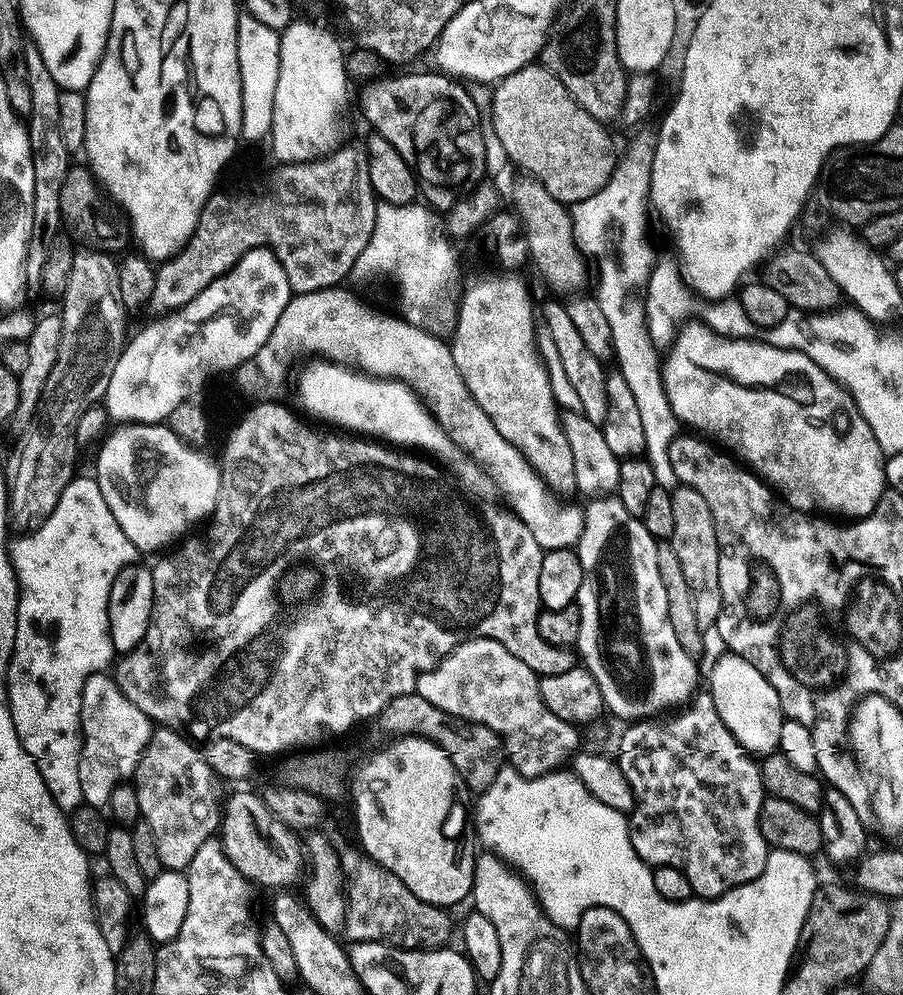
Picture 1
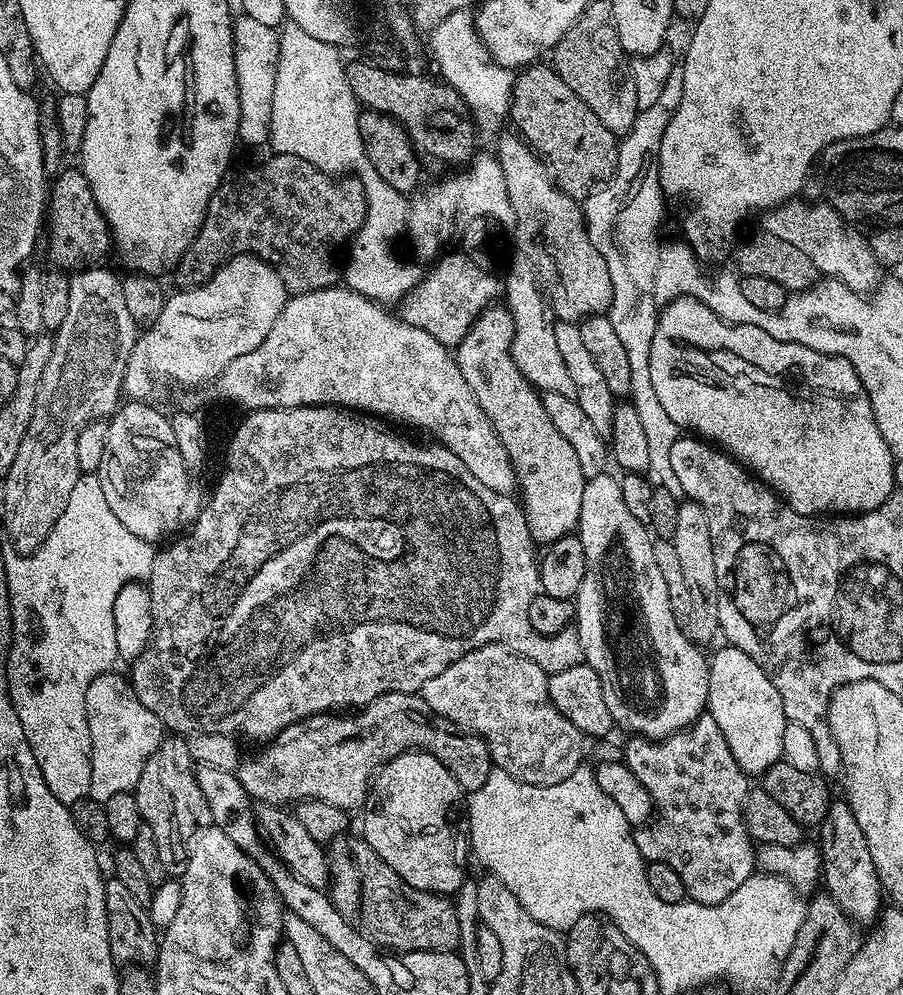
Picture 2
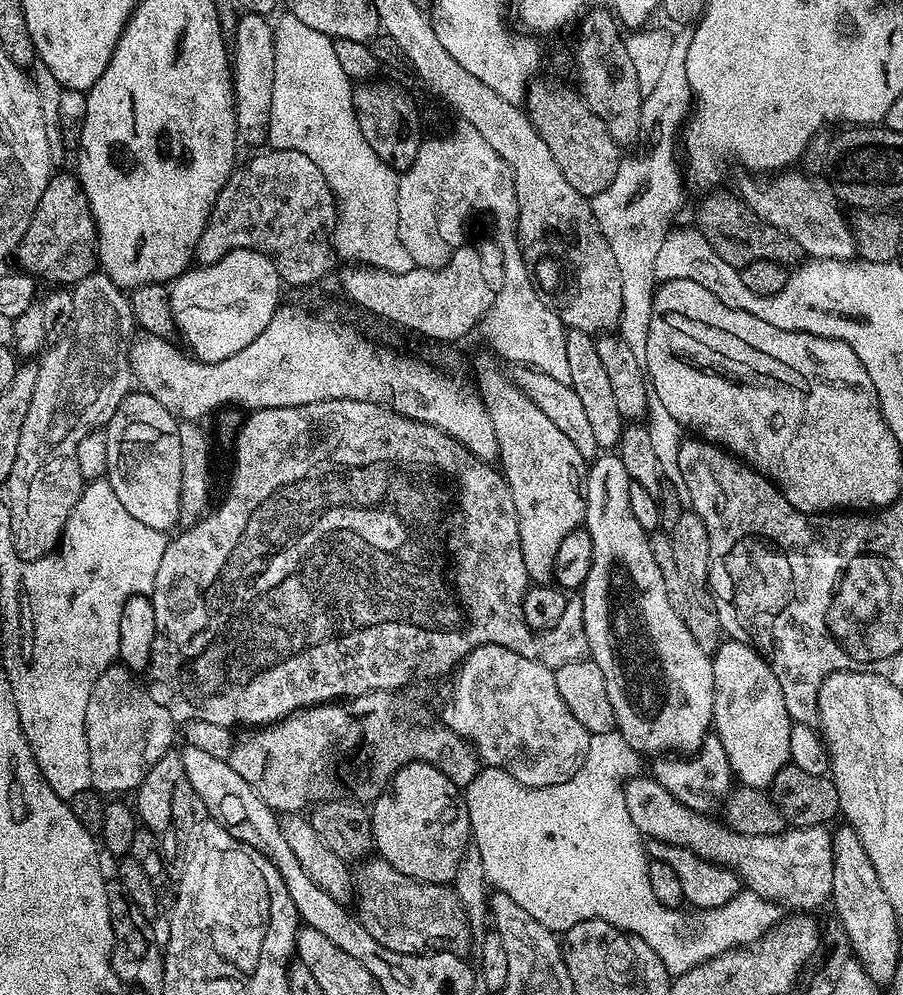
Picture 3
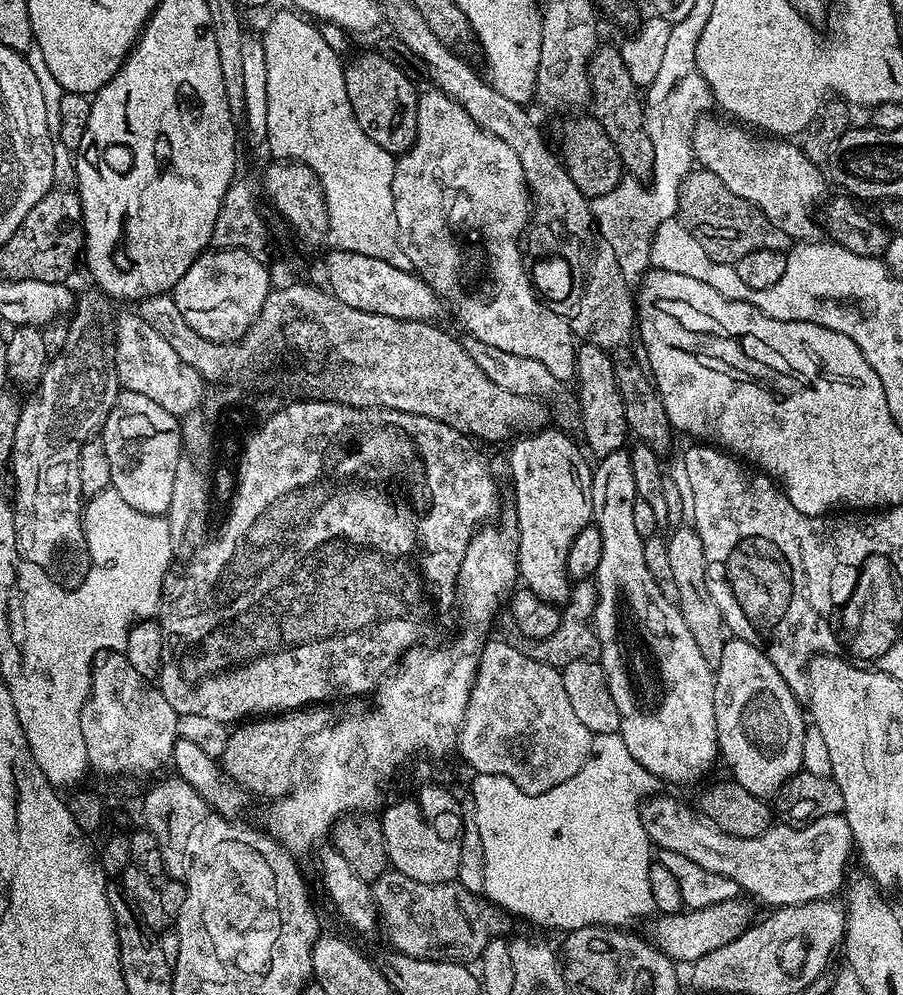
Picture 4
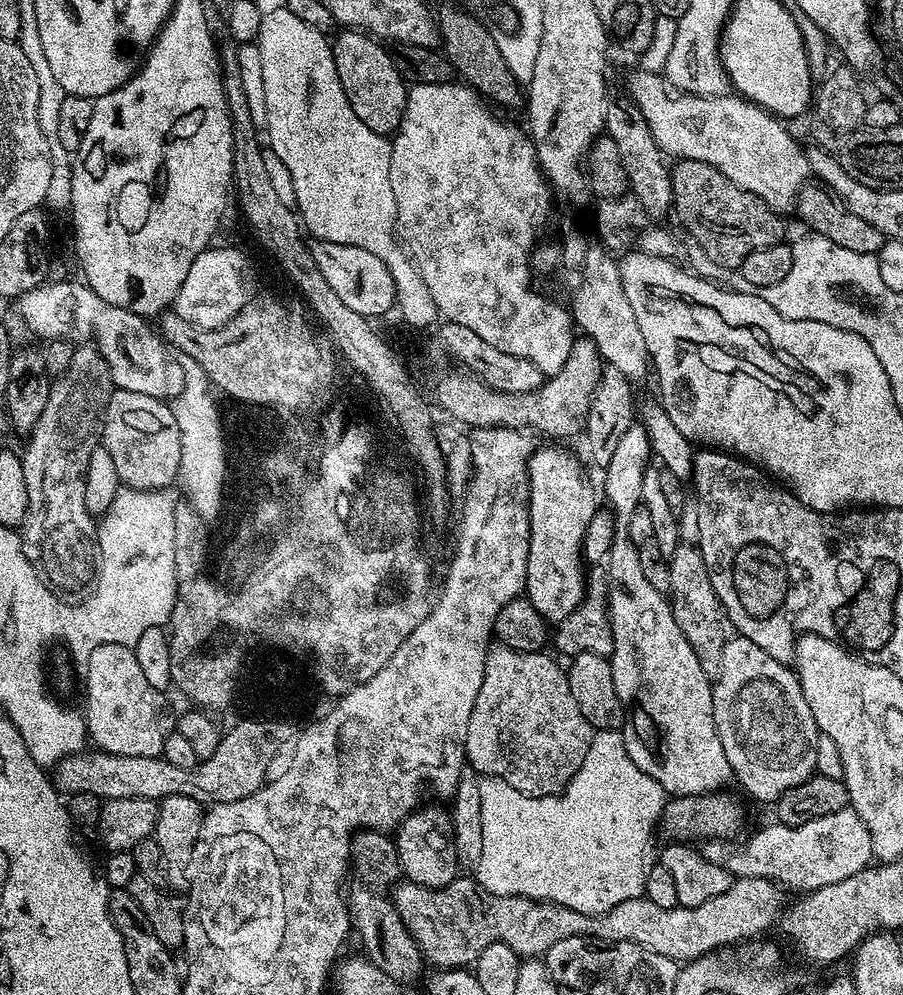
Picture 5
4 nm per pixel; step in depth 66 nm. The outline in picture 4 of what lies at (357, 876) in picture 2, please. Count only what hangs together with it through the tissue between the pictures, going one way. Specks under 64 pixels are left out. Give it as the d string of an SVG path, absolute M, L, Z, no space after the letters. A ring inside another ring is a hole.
M391 869L374 880L371 889L382 930L384 928L391 942L389 945L415 960L473 963L504 926L503 915L491 907L483 910L481 899L457 880L426 884Z

